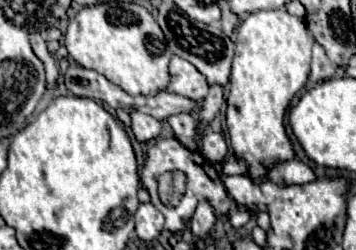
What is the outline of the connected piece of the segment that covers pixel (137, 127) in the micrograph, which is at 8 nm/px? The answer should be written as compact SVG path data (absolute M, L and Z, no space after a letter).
M132 112L132 132L138 142L148 142L162 134L162 124L150 114Z

